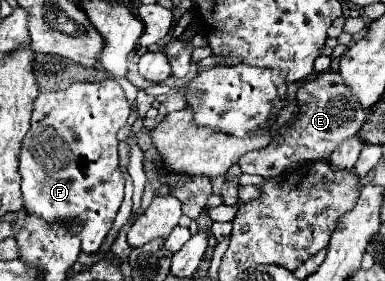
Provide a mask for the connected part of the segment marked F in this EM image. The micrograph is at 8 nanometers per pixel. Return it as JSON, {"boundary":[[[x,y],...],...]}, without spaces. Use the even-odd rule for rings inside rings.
{"boundary":[[[104,79],[98,83],[72,83],[64,91],[42,93],[34,103],[32,127],[26,133],[20,149],[20,175],[24,207],[38,213],[42,219],[66,221],[84,219],[82,223],[82,251],[96,253],[106,233],[110,231],[116,211],[124,199],[124,175],[118,169],[118,139],[116,133],[126,125],[130,107],[124,91],[116,79]]]}

